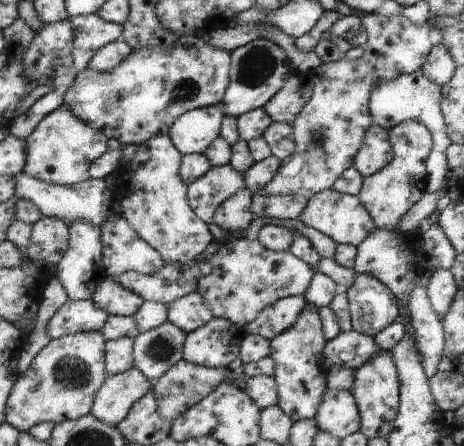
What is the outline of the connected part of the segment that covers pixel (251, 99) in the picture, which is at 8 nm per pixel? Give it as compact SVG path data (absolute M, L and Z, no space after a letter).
M257 39L231 51L231 86L227 91L223 108L226 114L235 118L251 110L265 106L285 84L289 72L294 68L292 59L287 52L270 39Z

